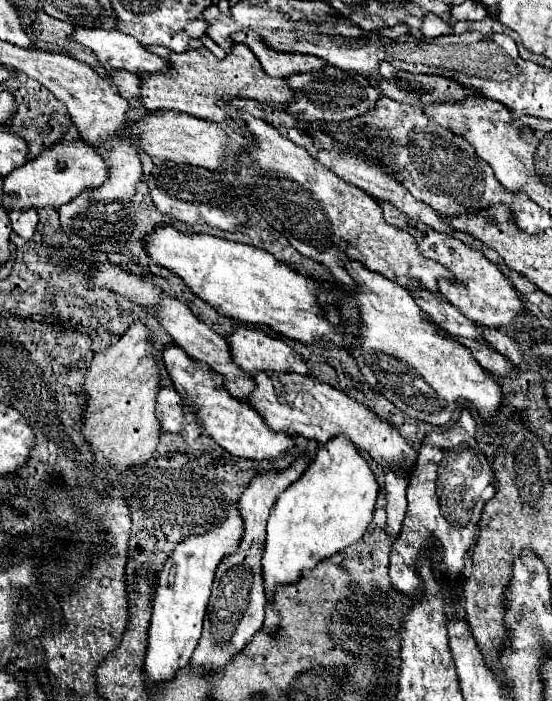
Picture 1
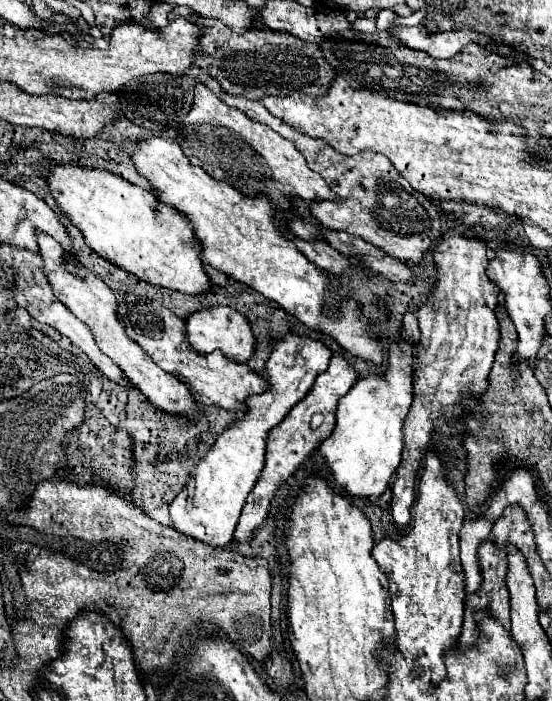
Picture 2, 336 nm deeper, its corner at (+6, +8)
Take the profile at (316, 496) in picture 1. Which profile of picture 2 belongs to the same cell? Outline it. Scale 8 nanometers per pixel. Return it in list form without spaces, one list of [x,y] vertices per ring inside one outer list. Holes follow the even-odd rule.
[[[400,338],[390,344],[388,370],[384,378],[360,378],[338,402],[336,426],[332,434],[320,442],[318,452],[326,460],[338,488],[358,498],[378,498],[402,460],[404,420],[412,404],[412,346]]]

